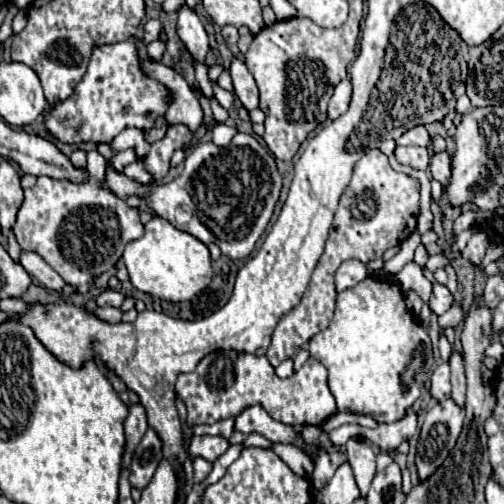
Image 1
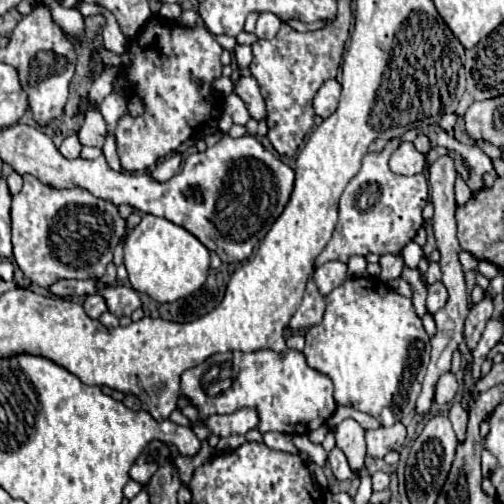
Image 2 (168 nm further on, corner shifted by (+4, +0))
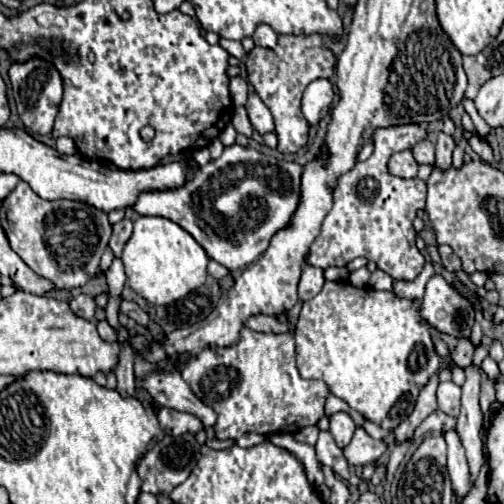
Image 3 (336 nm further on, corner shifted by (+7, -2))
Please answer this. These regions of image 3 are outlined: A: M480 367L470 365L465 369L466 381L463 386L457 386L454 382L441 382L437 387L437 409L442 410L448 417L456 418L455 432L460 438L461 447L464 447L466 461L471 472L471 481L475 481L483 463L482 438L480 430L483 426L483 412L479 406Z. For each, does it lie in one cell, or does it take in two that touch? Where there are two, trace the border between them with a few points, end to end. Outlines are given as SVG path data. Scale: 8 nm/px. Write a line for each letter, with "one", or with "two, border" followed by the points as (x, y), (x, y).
A: two, border (461, 387), (460, 410), (457, 417)

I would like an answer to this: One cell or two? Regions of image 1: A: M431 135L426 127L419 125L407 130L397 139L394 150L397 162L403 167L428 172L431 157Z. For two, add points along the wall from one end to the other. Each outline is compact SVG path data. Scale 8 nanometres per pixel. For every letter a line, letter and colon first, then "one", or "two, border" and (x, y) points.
A: two, border (397, 145), (418, 145), (430, 148)

